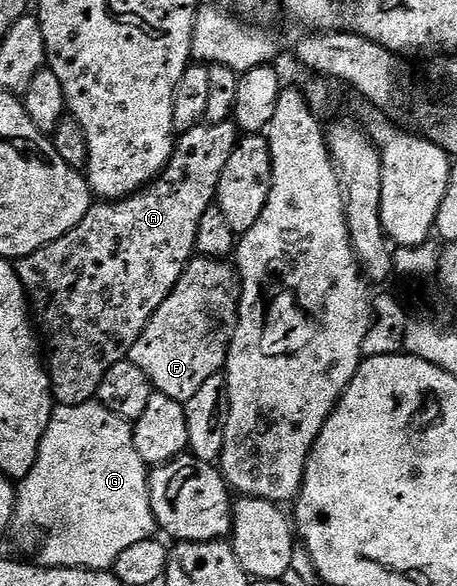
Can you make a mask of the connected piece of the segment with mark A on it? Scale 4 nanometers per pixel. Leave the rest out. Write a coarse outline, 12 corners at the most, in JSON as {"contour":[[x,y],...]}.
{"contour":[[232,120],[16,262],[57,405],[94,400],[195,256]]}

